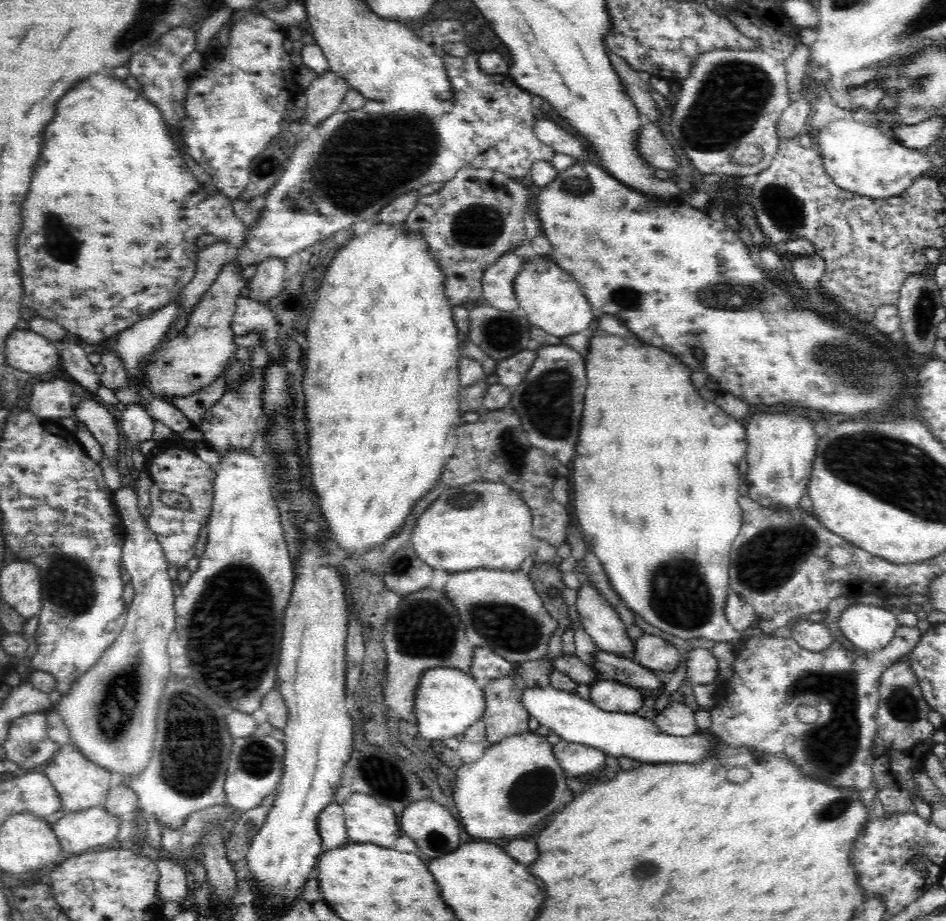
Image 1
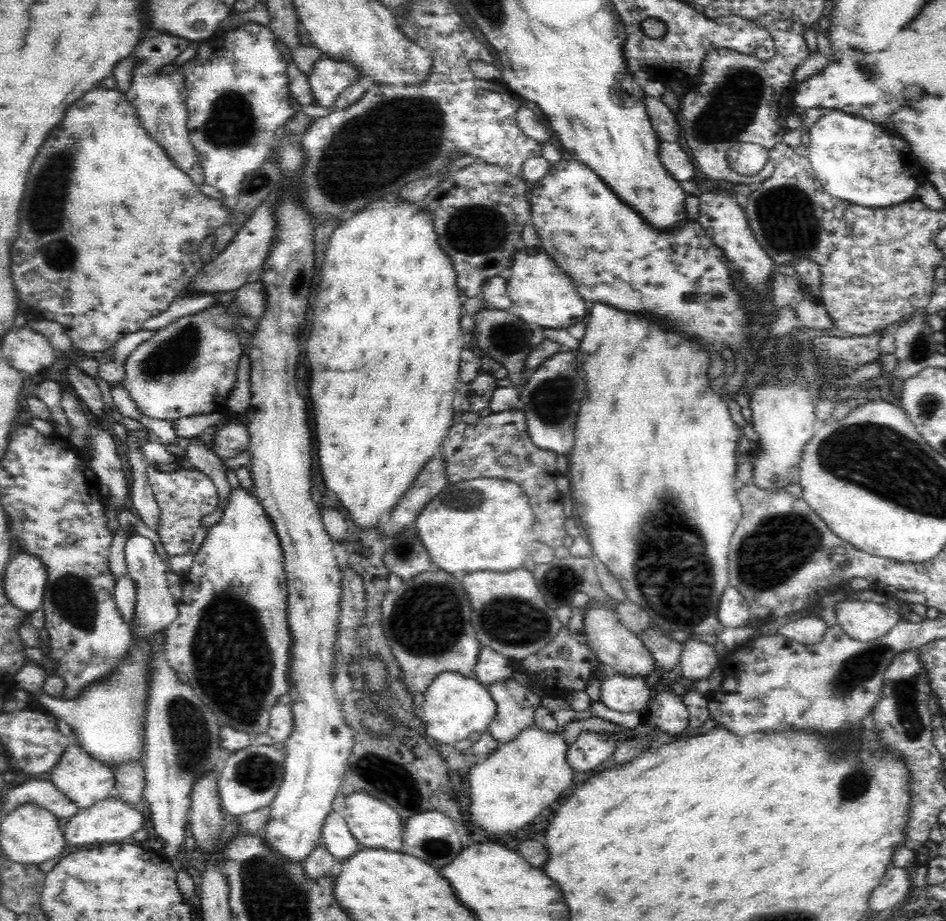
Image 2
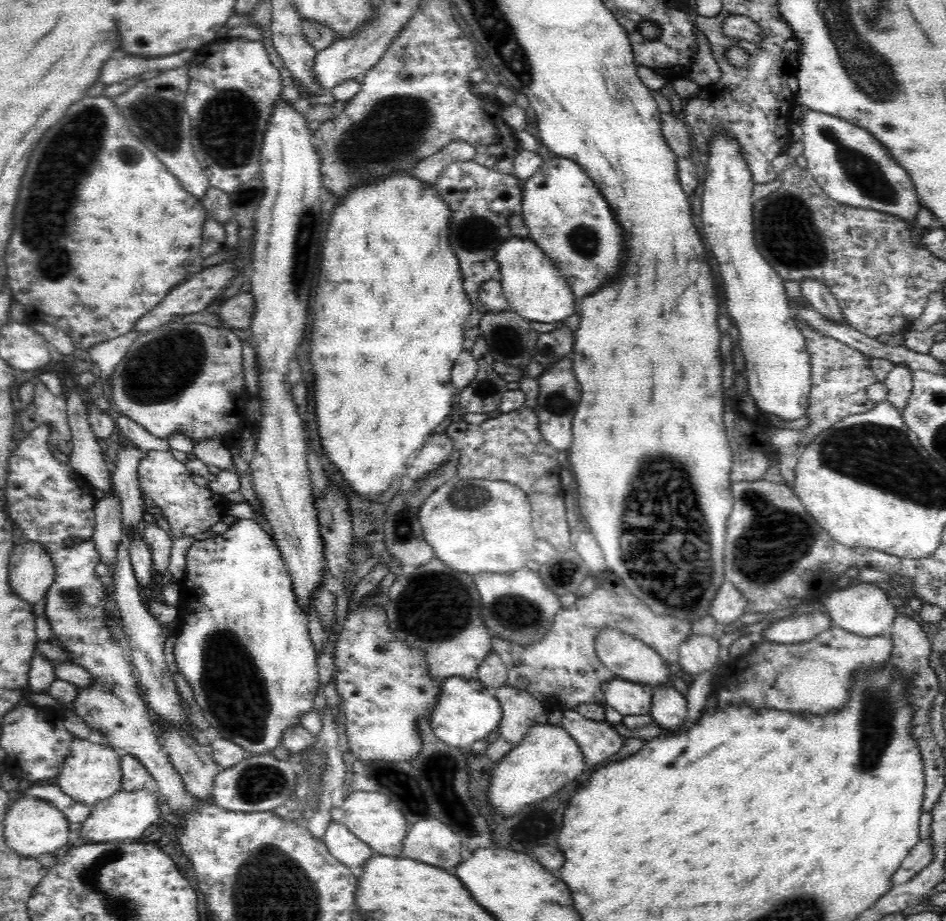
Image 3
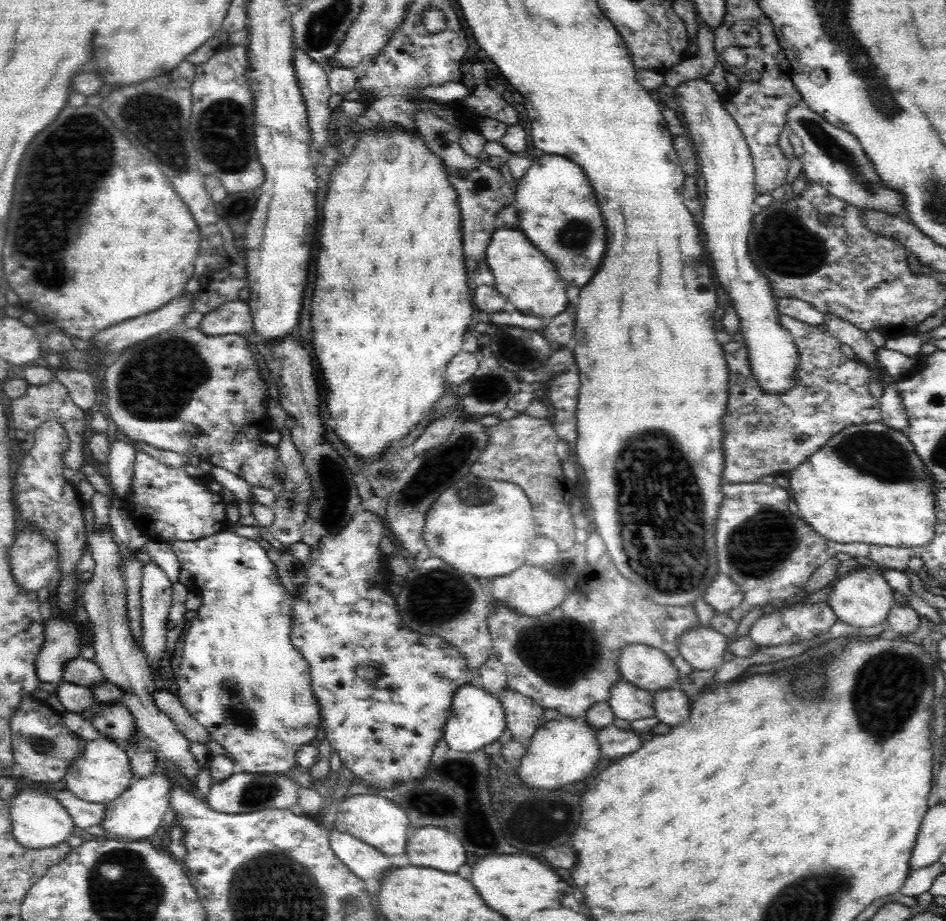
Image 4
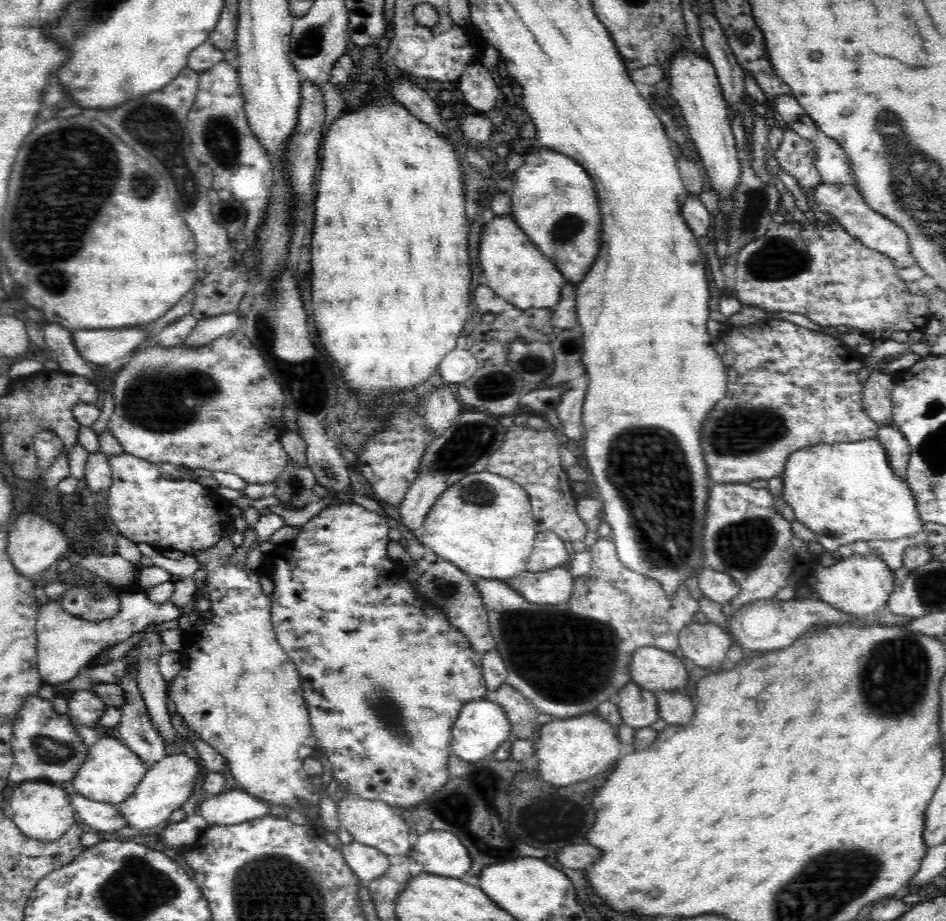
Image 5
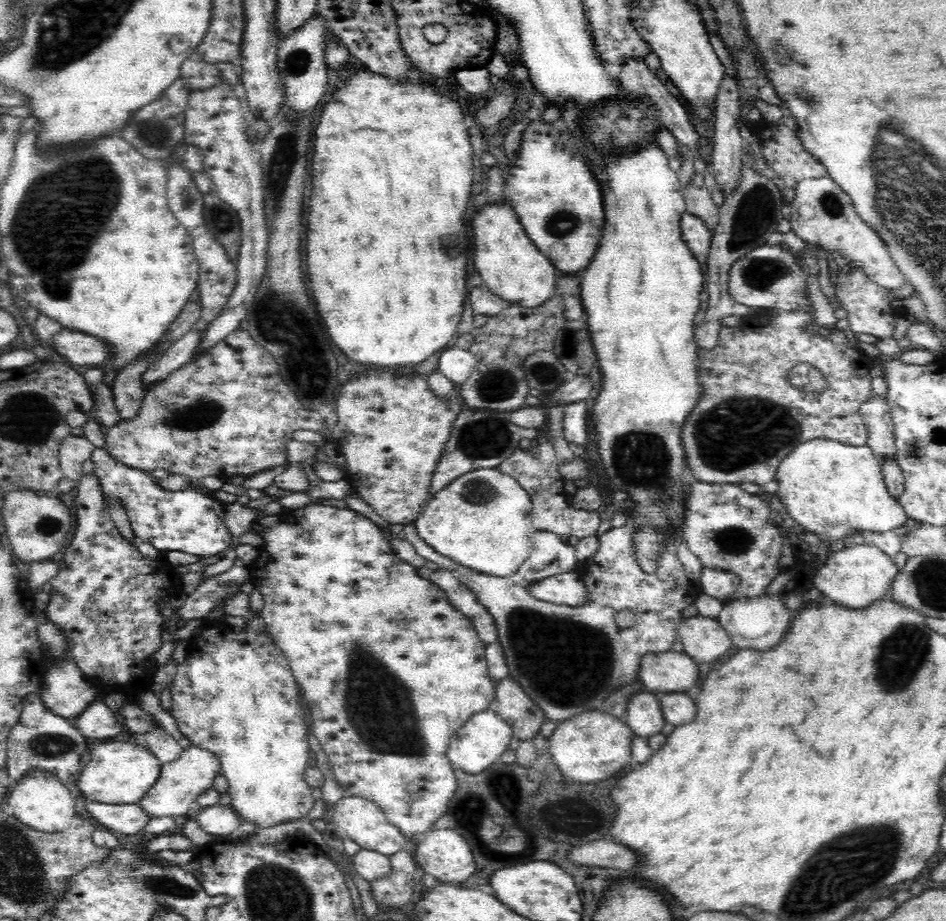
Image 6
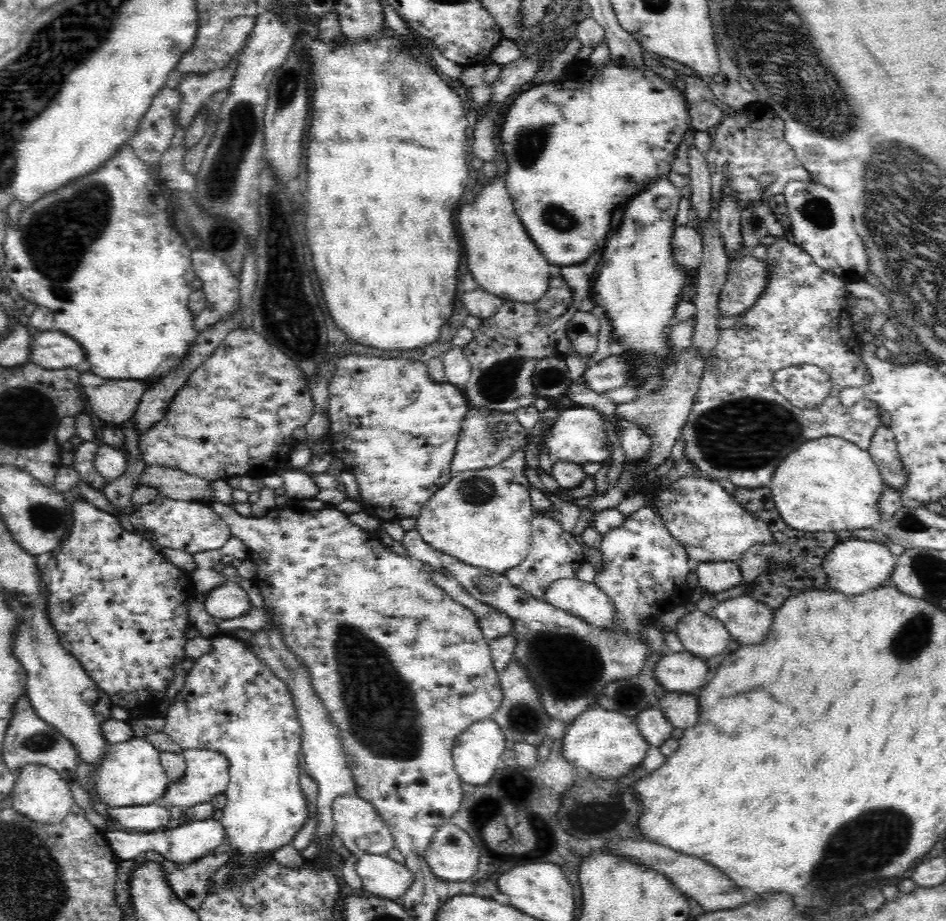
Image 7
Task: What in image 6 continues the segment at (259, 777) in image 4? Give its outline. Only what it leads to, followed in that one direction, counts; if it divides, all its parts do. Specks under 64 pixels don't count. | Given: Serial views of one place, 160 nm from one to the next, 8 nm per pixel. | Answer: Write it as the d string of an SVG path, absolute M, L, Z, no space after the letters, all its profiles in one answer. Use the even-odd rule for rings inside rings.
M232 805L204 807L196 820L200 828L219 837L231 834L240 824L243 824L242 817L234 811Z

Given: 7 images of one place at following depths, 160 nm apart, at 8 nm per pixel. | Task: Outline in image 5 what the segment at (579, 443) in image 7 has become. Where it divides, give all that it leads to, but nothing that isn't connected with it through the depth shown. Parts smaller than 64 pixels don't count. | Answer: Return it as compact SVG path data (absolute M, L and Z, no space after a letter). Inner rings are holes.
M570 388L562 394L559 405L556 406L558 418L562 425L561 433L572 440L578 440L584 434L582 423L582 407L586 392L580 388Z

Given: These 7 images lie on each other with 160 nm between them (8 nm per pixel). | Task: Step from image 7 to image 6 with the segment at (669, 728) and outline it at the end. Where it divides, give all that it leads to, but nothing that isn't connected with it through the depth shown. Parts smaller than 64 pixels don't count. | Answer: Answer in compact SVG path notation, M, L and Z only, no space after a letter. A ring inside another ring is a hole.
M638 690L630 697L623 720L638 736L647 738L660 733L666 722L658 694Z

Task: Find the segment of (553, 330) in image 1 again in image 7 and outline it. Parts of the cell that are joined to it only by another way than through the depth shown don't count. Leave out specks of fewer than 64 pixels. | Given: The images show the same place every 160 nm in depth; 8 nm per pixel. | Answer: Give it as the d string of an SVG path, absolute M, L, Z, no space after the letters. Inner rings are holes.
M494 178L476 202L464 204L458 212L458 224L468 256L468 268L480 288L502 299L518 302L534 302L546 294L553 274L552 264L542 256L537 244L526 234L522 221L518 220L504 178Z

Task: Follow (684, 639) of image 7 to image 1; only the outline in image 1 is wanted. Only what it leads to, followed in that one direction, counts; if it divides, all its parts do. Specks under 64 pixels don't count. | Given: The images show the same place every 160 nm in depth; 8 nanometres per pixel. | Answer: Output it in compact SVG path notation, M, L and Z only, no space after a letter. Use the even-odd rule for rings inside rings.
M697 644L684 654L687 677L693 684L710 684L718 677L718 662L712 650L703 649Z

